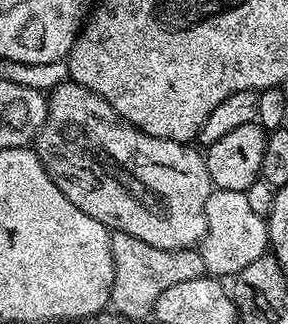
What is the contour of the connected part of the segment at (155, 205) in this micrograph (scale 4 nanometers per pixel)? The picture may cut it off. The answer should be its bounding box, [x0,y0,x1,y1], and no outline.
[37,81,213,251]

